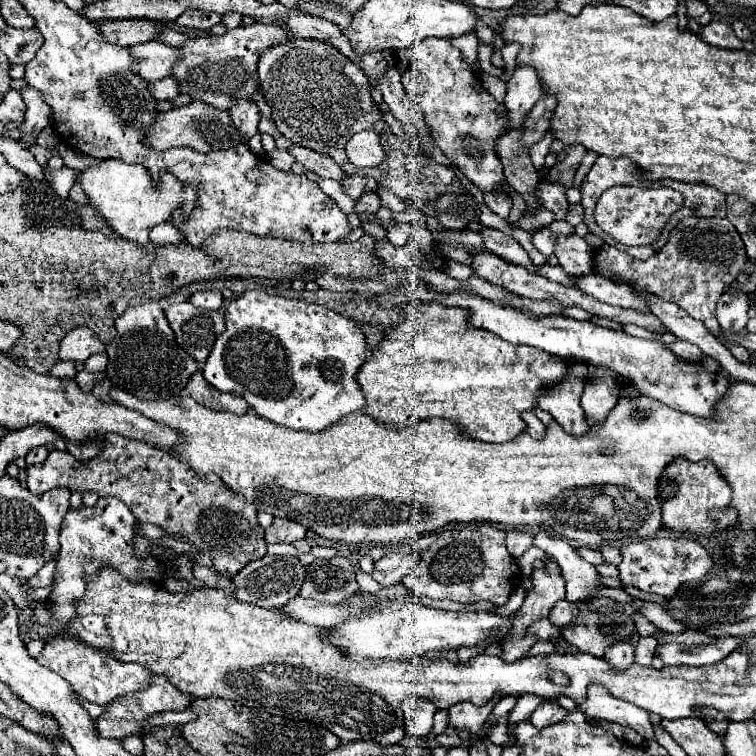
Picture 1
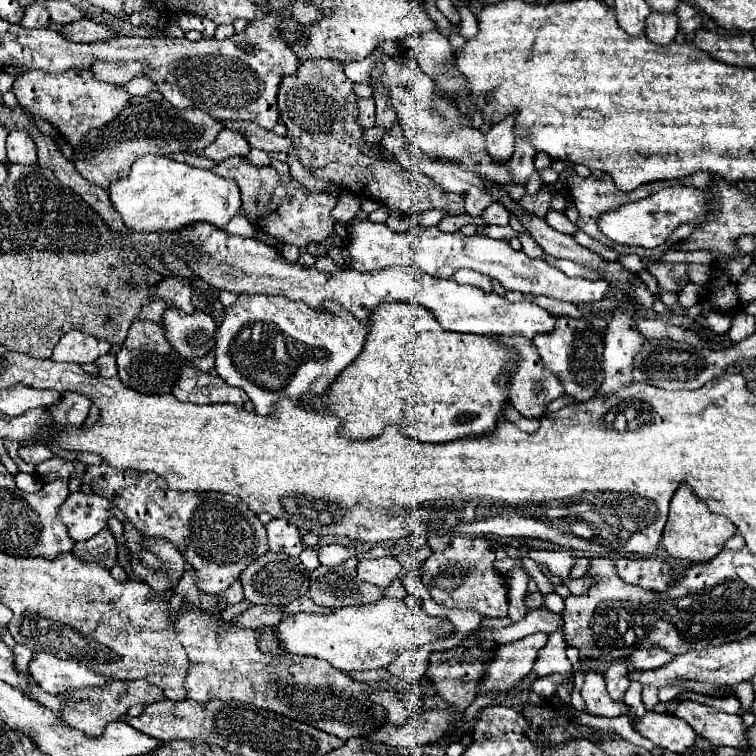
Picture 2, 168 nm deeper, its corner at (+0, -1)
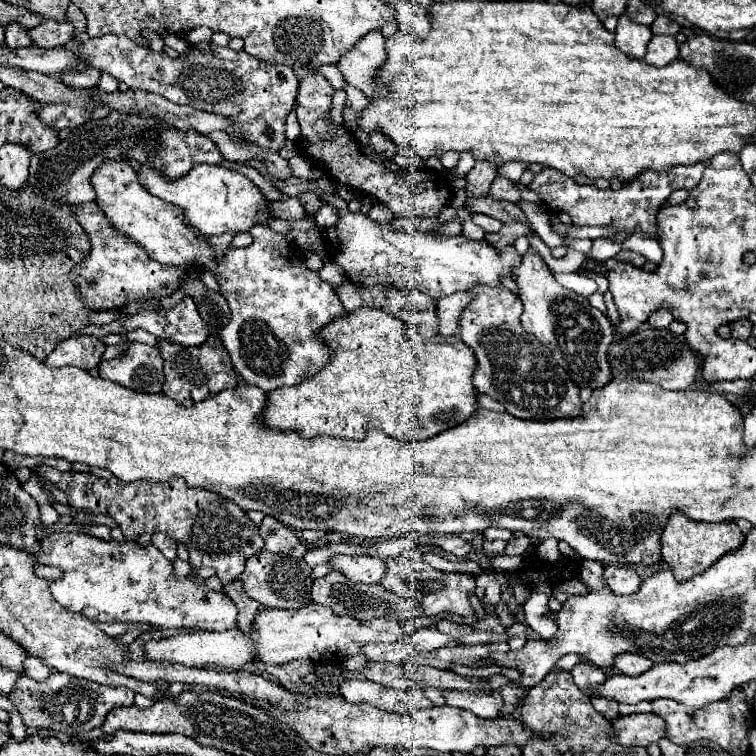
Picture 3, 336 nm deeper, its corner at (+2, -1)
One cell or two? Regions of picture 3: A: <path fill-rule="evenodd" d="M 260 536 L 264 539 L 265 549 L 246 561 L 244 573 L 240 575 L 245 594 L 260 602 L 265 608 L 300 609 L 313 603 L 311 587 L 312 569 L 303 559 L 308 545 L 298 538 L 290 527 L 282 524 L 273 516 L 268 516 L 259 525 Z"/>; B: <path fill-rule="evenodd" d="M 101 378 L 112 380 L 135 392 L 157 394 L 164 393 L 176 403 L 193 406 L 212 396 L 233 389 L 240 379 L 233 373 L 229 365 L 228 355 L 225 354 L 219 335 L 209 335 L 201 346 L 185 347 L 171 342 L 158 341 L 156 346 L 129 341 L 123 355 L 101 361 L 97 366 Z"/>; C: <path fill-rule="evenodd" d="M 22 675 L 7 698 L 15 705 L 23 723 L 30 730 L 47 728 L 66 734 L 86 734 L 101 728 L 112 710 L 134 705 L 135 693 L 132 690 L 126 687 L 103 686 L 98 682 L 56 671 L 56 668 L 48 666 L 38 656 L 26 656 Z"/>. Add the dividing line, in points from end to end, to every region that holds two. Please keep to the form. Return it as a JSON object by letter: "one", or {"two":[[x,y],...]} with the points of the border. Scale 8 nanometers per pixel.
{"A":{"two":[[264,549],[283,552],[302,558]]},"B":{"two":[[157,344],[157,349],[163,360],[164,380],[161,388],[163,392]]},"C":{"two":[[55,672],[44,681],[35,681],[30,677],[23,676]]}}

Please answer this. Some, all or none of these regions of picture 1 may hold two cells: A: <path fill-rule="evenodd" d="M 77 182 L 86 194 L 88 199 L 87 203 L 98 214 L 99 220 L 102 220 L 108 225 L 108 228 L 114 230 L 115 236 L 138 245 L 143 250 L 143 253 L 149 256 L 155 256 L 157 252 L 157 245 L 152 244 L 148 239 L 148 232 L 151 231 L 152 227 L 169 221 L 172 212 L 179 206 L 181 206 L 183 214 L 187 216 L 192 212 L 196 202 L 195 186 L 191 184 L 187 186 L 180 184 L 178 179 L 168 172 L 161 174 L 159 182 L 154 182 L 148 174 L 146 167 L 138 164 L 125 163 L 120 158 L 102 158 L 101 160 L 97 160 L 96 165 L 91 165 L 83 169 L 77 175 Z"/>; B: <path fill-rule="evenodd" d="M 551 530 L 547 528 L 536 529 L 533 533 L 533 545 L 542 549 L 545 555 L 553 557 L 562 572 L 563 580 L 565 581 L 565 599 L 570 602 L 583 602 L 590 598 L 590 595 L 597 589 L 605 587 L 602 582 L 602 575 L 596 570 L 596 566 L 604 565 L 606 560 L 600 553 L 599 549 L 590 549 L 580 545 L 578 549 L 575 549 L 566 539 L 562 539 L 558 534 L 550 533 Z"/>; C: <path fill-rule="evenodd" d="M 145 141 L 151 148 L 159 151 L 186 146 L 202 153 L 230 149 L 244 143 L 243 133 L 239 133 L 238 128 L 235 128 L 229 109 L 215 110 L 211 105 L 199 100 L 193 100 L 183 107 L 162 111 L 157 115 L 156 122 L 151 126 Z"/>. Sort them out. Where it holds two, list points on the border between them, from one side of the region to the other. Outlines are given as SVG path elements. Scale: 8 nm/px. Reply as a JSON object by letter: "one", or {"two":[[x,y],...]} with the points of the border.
{"A":"one","B":{"two":[[577,549],[577,553],[580,556],[595,566]]},"C":"one"}

